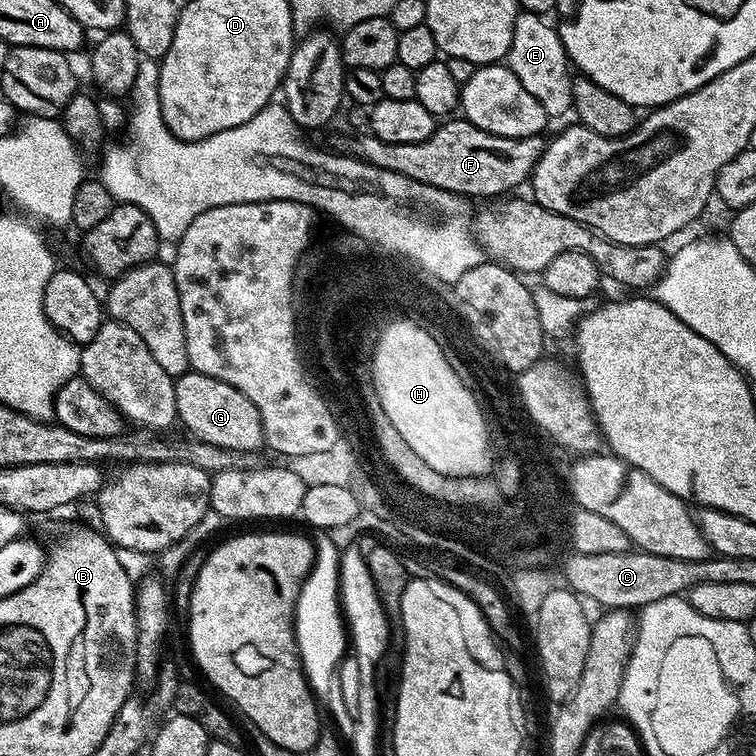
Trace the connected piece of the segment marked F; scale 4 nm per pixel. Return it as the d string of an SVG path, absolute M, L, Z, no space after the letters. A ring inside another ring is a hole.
M448 118L437 127L430 138L426 138L422 142L398 142L395 144L383 141L377 136L365 134L365 136L354 137L349 142L349 150L347 151L353 157L359 158L375 169L396 171L419 183L440 187L442 190L452 191L460 196L500 198L504 196L503 192L518 187L523 180L525 183L531 177L532 172L536 169L536 163L540 160L540 155L544 153L545 143L543 135L510 138L509 136L490 134L463 118Z

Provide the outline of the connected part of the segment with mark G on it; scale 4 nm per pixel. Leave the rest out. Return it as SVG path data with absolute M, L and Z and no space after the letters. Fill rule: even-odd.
M195 370L175 377L174 383L179 423L184 423L202 443L229 448L232 452L252 452L255 448L265 447L264 419L246 394L218 378L210 378Z

